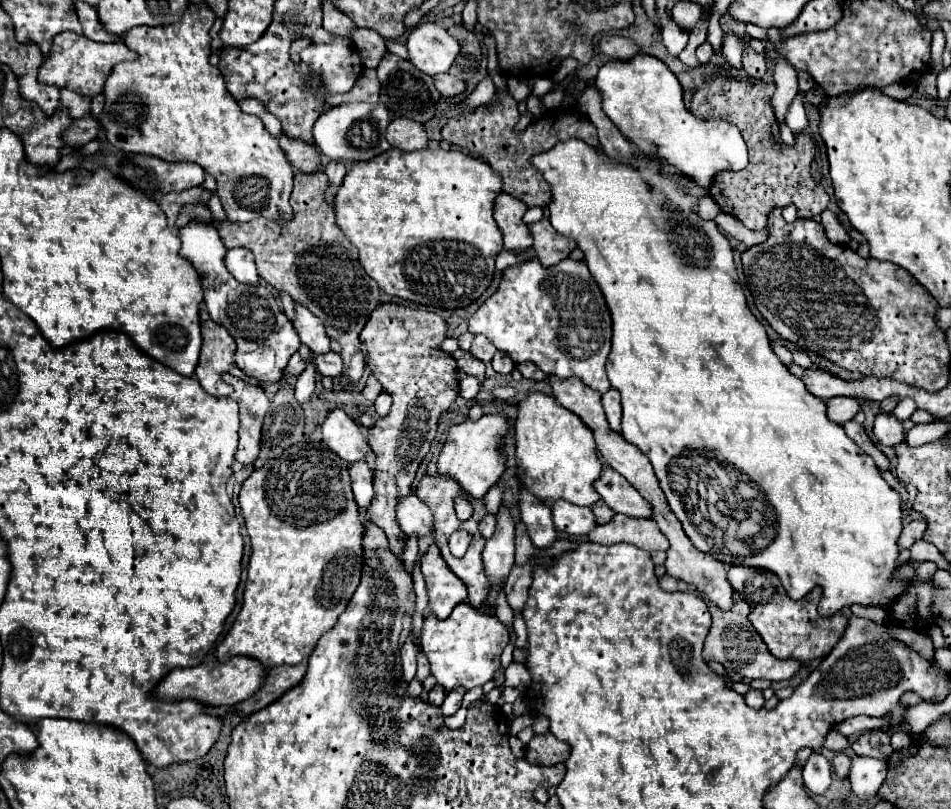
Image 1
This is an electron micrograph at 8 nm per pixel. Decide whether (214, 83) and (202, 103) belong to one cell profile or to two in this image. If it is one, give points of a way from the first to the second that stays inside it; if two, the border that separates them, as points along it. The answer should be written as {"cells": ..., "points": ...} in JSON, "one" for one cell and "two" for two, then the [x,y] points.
{"cells":"one","points":[[203,103]]}

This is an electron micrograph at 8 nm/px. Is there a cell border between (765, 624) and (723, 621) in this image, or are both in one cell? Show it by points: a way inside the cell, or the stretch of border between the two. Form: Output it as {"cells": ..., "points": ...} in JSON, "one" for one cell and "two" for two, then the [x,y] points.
{"cells":"two","points":[[735,593],[738,593],[742,600],[745,600],[750,605],[750,624],[762,637],[768,650],[776,658],[799,660],[802,664]]}

